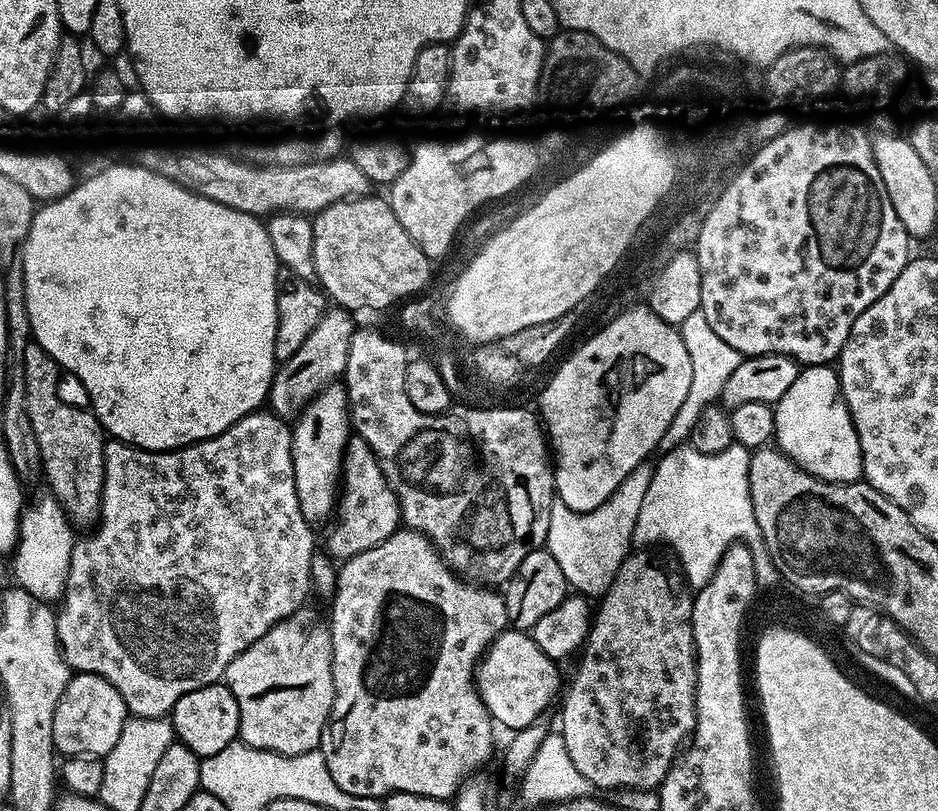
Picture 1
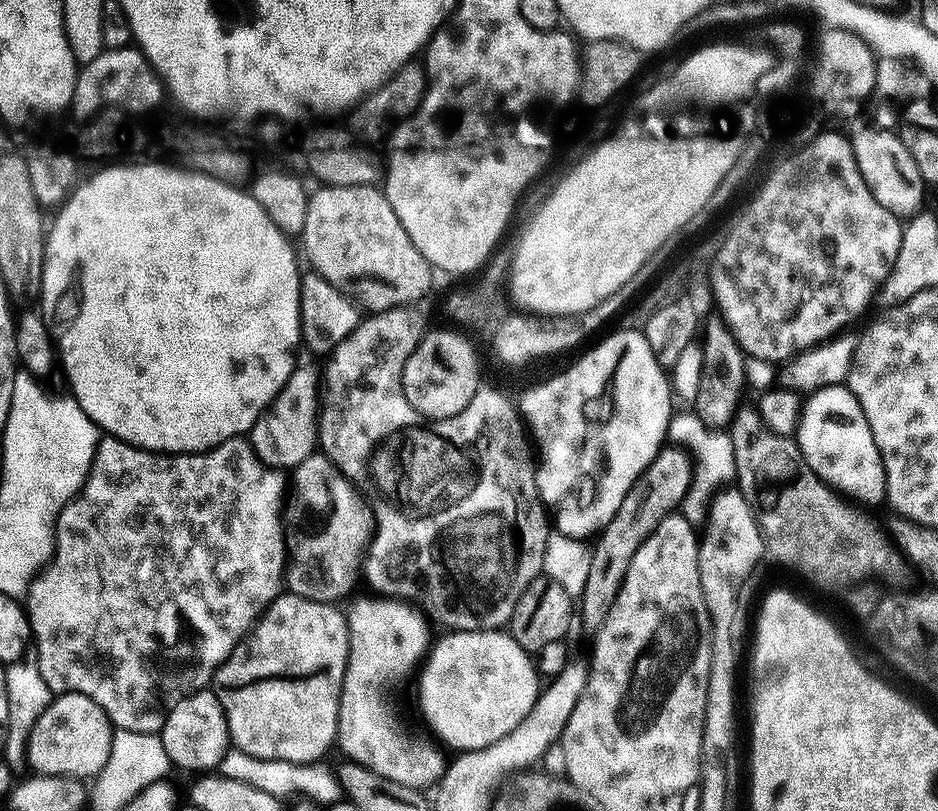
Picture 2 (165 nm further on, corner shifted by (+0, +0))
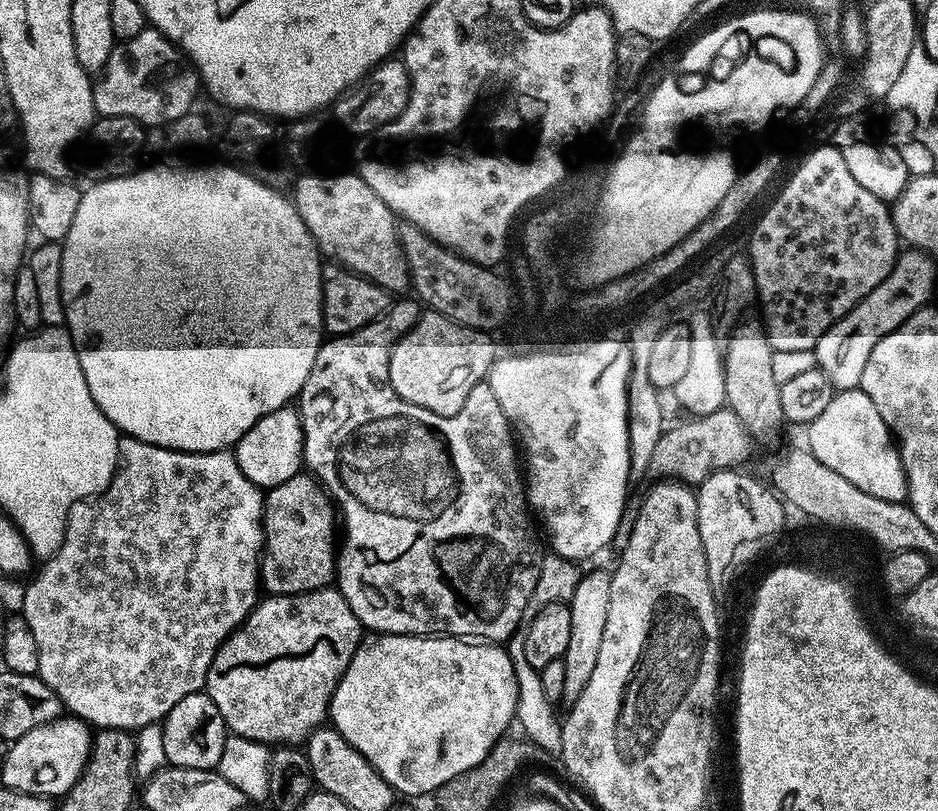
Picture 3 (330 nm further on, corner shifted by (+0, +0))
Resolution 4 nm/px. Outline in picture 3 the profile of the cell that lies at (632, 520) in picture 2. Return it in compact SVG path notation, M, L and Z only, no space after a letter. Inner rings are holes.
M726 406L716 410L710 415L689 419L690 422L684 422L678 426L667 427L661 434L648 466L648 472L656 474L658 478L677 478L681 483L689 486L698 486L712 472L727 471L737 467L750 454L752 446L751 437L745 431L737 416Z

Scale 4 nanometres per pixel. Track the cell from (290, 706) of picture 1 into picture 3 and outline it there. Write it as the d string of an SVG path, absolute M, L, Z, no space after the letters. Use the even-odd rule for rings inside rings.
M329 586L319 588L316 592L303 592L297 596L274 596L269 595L261 599L253 608L252 613L244 620L236 631L230 633L223 644L214 654L214 658L208 667L208 678L206 681L206 694L218 706L218 714L222 714L224 727L233 737L251 740L254 743L265 744L267 746L300 746L307 741L308 737L325 723L326 717L330 712L332 695L350 662L356 653L356 647L362 639L362 625L350 610L346 598L340 592L339 587Z

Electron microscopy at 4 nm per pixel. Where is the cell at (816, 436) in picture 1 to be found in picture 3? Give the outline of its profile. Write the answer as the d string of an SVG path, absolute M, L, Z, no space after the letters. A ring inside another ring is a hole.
M851 388L848 392L837 391L830 406L826 406L826 410L822 410L822 414L818 414L818 418L814 418L814 422L807 425L806 432L808 432L807 451L813 452L818 462L822 462L822 466L830 466L830 470L842 474L846 482L854 482L858 490L866 490L866 494L874 494L874 498L882 498L895 504L907 501L908 483L900 461L900 449L896 447L895 439L888 431L886 422L882 422L882 414L874 410L870 398L866 398L866 394L859 388Z

